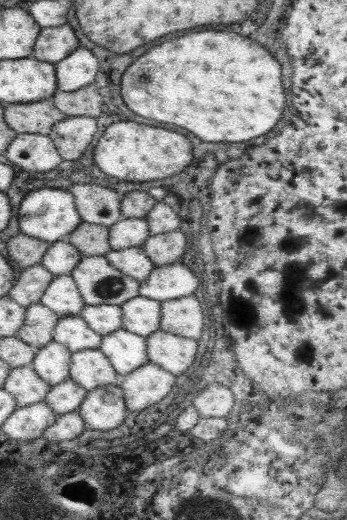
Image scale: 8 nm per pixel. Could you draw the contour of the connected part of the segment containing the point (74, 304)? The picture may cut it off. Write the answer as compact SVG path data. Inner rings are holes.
M71 274L55 276L39 301L59 317L78 316L85 306Z

